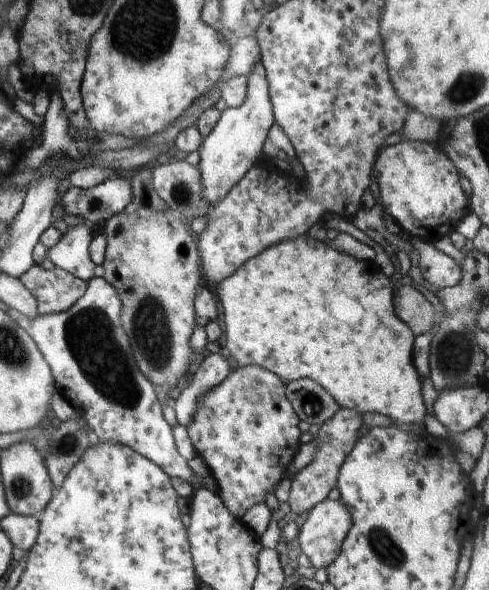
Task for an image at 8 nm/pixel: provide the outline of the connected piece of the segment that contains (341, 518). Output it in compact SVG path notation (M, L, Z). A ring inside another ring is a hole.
M327 498L315 505L303 525L299 525L297 539L313 567L326 569L341 553L349 529L351 515L344 502Z

